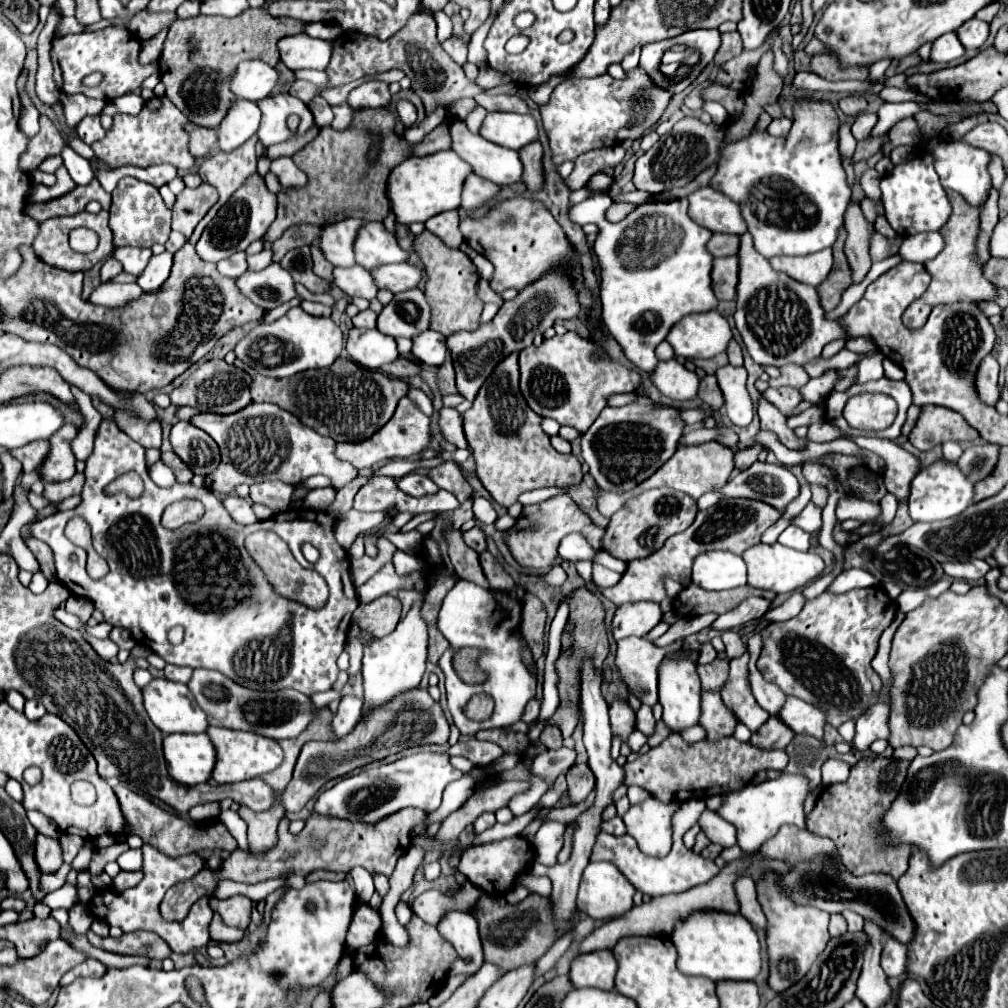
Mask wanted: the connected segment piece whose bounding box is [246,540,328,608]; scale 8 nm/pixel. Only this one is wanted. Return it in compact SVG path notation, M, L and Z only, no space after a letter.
M246 540L246 546L248 546L252 558L256 560L256 564L262 566L268 582L272 582L272 586L276 586L278 594L284 594L286 598L292 598L296 602L304 602L306 606L312 606L312 608L320 608L322 602L328 600L328 586L326 586L324 578L320 578L312 570L302 568L294 560L286 542L250 542L250 540Z

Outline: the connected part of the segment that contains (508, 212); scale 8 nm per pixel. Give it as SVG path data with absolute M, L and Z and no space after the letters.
M526 198L504 200L502 204L492 206L490 214L482 220L462 220L460 232L474 250L482 250L480 254L494 264L490 286L498 294L506 288L522 290L526 284L540 278L552 266L570 262L572 254L572 244L554 216L544 208L542 202Z

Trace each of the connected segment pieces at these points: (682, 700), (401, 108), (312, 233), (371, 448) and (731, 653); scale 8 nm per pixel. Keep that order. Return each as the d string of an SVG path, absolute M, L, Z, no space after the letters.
M664 658L664 666L660 666L660 704L664 708L662 720L672 732L682 732L692 728L700 720L700 678L694 662L668 662Z
M404 98L396 100L396 114L404 122L404 126L414 124L414 120L416 120L416 108L414 108L414 104L408 102L408 100L404 100Z
M298 224L298 226L292 226L288 228L272 246L274 250L274 258L280 262L282 256L292 250L292 248L298 248L298 246L312 246L314 240L318 240L322 228L320 226L314 226L314 224Z
M404 396L396 408L394 418L390 418L388 426L380 430L380 434L374 434L368 438L368 442L356 442L356 444L338 444L336 446L336 456L340 460L348 460L354 464L358 470L362 468L372 468L378 462L386 462L392 458L410 458L414 454L420 454L424 448L428 448L432 440L432 430L430 430L430 418L408 398Z
M724 630L720 636L722 636L722 642L726 646L726 656L728 658L736 658L736 656L740 656L746 650L742 638L734 630Z

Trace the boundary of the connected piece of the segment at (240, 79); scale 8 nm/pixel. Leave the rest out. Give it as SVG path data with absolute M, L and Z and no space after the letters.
M262 60L242 62L236 74L232 76L232 92L236 98L258 102L270 96L272 88L278 82L278 72Z

